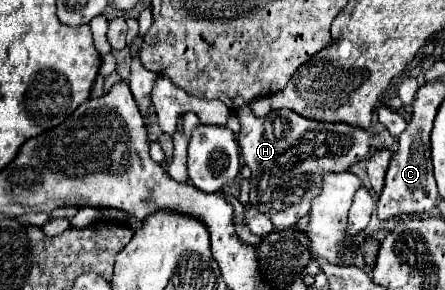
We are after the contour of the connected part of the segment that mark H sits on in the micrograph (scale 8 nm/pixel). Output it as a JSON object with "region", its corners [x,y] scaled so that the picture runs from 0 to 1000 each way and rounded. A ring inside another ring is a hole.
{"region":[[[544,366],[535,400],[544,428],[535,462],[544,552],[566,586],[562,703],[598,738],[620,793],[643,793],[692,738],[733,593],[778,593],[831,524],[836,462],[787,428],[692,414],[656,379],[611,379],[580,407],[557,366]]]}

